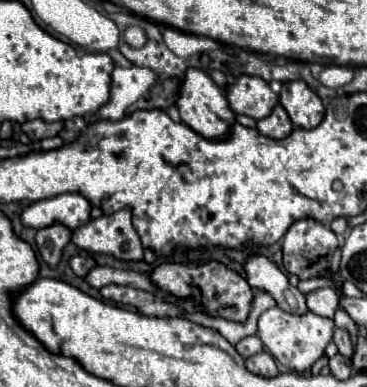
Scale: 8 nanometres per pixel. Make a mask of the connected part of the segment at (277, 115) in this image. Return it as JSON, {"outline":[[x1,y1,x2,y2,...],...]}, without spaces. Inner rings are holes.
{"outline":[[277,104,267,118,257,122,257,130,263,136,279,140,279,138,287,138,293,132,293,124,291,124,289,114,285,112,285,108,281,104]]}

